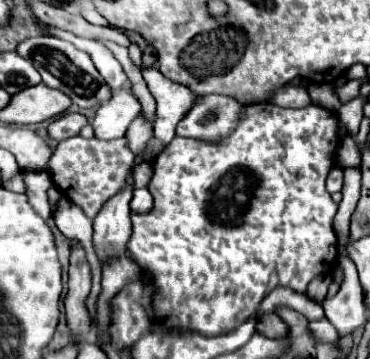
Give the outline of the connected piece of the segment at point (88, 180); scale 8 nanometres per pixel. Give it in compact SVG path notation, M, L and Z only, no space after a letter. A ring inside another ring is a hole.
M75 135L71 139L61 141L55 147L55 151L47 163L47 171L51 175L53 185L61 191L61 195L67 197L69 201L73 201L88 217L93 219L101 210L105 199L109 199L109 195L113 195L113 193L117 193L119 187L123 187L123 177L127 177L133 157L135 155L129 149L127 137L103 141L97 137L85 139L81 135Z

